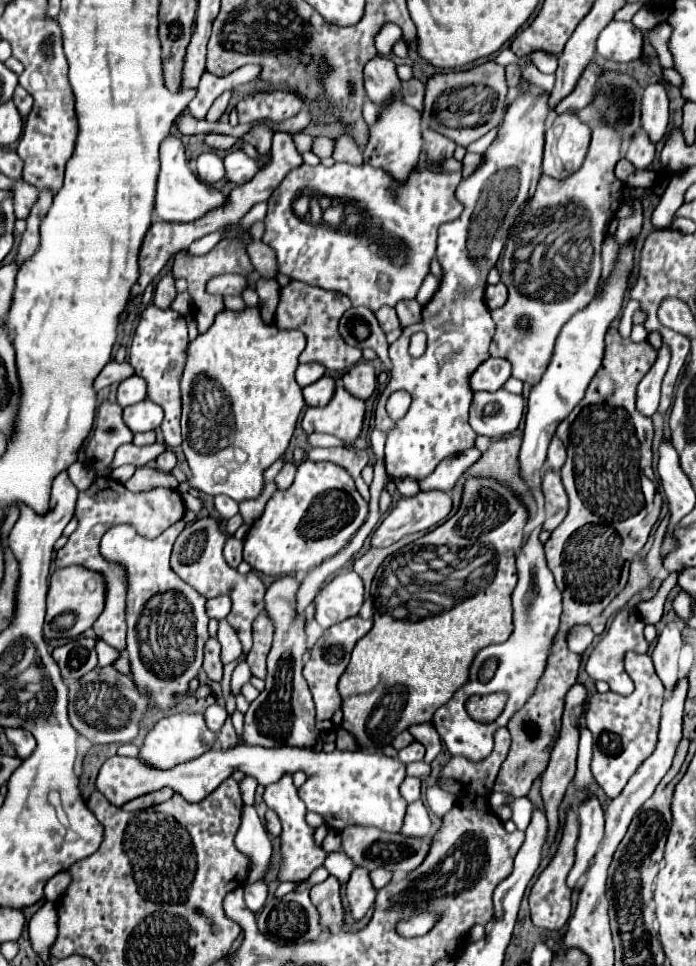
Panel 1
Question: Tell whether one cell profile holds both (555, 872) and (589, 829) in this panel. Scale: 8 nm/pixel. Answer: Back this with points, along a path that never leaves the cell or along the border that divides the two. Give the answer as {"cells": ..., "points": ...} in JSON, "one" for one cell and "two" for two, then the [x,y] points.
{"cells":"two","points":[[572,890],[567,886],[566,881],[575,863],[576,845],[579,837],[579,815],[577,811]]}

